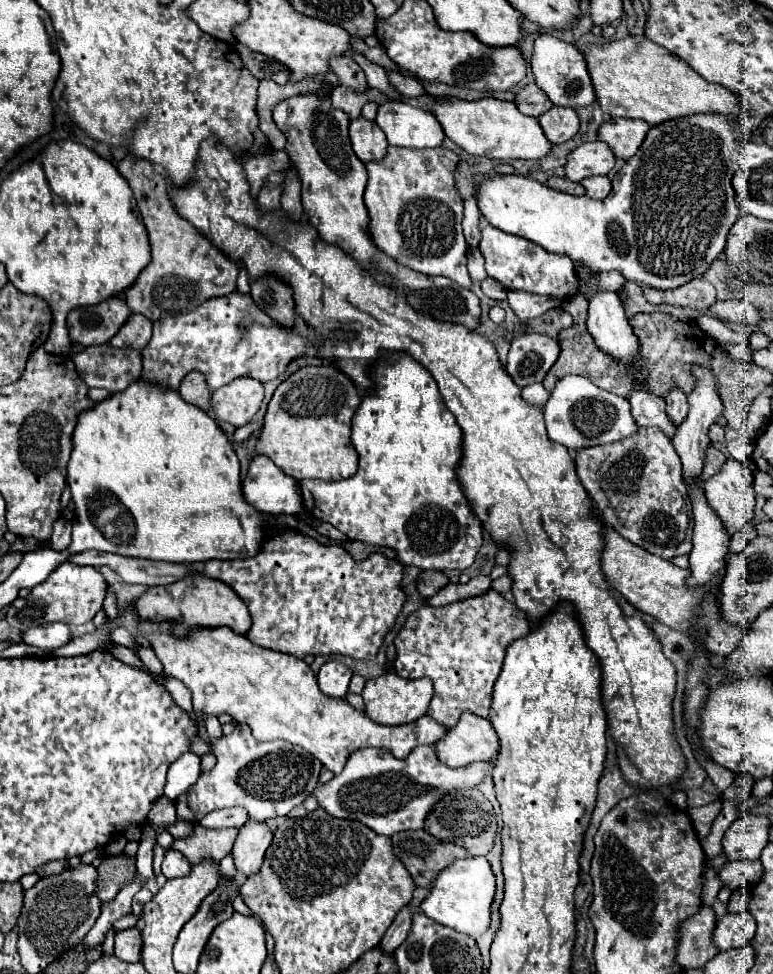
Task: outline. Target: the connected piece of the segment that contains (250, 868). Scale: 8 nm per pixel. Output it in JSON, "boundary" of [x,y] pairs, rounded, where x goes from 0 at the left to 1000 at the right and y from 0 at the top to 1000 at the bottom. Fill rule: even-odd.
{"boundary":[[[320,842],[307,856],[304,869],[301,869],[301,881],[304,881],[304,891],[309,895],[330,897],[338,891],[343,873],[348,871],[353,860],[351,850],[343,844],[327,844]]]}

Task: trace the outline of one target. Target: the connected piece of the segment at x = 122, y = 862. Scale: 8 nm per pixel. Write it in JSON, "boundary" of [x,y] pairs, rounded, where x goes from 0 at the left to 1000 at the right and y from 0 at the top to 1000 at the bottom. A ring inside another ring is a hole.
{"boundary":[[[162,877],[157,879],[138,879],[128,889],[125,889],[125,920],[128,924],[146,924],[151,914],[162,906],[169,906],[175,901],[175,881],[167,881]]]}

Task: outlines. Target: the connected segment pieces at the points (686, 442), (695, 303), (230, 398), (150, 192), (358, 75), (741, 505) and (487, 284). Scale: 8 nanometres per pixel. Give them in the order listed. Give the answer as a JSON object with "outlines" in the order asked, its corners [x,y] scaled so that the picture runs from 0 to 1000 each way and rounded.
{"outlines":[[[[899,376],[897,378],[897,386],[902,390],[899,400],[891,405],[891,429],[886,429],[886,433],[878,437],[876,446],[871,448],[871,458],[873,464],[881,470],[881,478],[884,478],[884,495],[904,495],[904,489],[909,485],[909,476],[912,476],[912,462],[917,460],[920,452],[915,448],[917,437],[925,433],[925,429],[933,427],[935,417],[933,417],[933,409],[928,405],[928,392],[922,388],[922,384],[917,380],[912,380],[909,376]]],[[[899,285],[873,298],[847,298],[840,294],[832,294],[832,304],[837,310],[845,312],[878,312],[878,314],[894,314],[894,316],[917,316],[925,312],[925,296],[909,287]]],[[[307,388],[307,390],[296,392],[296,396],[281,398],[273,407],[273,419],[276,419],[278,429],[288,431],[288,433],[296,433],[304,439],[317,437],[330,427],[338,413],[340,413],[340,394],[327,390],[327,388]]],[[[172,158],[162,160],[151,168],[151,172],[172,193],[198,257],[195,271],[180,281],[177,290],[162,302],[162,310],[169,320],[188,322],[193,329],[203,329],[216,322],[226,324],[234,320],[245,320],[276,304],[291,304],[307,298],[307,271],[281,259],[281,255],[276,255],[276,251],[270,251],[270,246],[263,244],[250,230],[245,230],[226,218],[216,203],[213,183],[203,179],[188,162],[172,162]]],[[[449,55],[426,60],[426,70],[439,78],[439,86],[451,88],[462,94],[470,94],[477,90],[472,84],[472,76],[470,76],[467,68],[462,68],[462,64],[457,64],[457,60],[451,60]]],[[[943,470],[935,476],[935,483],[930,487],[925,487],[922,491],[917,491],[915,495],[909,495],[909,505],[915,511],[915,517],[922,522],[922,526],[930,530],[938,546],[948,552],[951,548],[961,546],[966,542],[966,538],[974,534],[974,522],[977,522],[977,505],[972,499],[972,493],[966,491],[966,485],[961,480],[959,474],[953,474],[951,470]]],[[[630,284],[621,293],[625,301],[640,309],[649,309],[656,306],[657,298],[635,284]]]]}

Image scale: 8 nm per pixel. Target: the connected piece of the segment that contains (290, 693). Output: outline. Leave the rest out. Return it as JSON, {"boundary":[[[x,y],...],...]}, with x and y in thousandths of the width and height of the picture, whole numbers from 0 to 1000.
{"boundary":[[[182,639],[180,649],[193,657],[195,665],[201,667],[203,676],[211,680],[213,692],[234,698],[247,710],[250,710],[250,727],[257,735],[260,756],[265,756],[265,762],[273,768],[272,758],[265,754],[265,741],[263,733],[286,733],[294,731],[307,743],[320,743],[327,749],[327,756],[332,760],[371,760],[376,764],[384,764],[402,772],[423,791],[431,795],[439,795],[451,776],[467,768],[493,768],[506,772],[511,778],[524,778],[537,766],[542,764],[560,764],[571,754],[576,754],[576,745],[563,741],[555,735],[542,737],[539,741],[521,743],[521,745],[493,745],[483,743],[475,733],[457,727],[446,717],[426,717],[413,708],[410,694],[395,682],[389,676],[348,667],[340,663],[327,661],[320,653],[309,653],[296,645],[255,645],[242,655],[226,655],[221,653],[221,641],[201,641],[201,639]]]}

